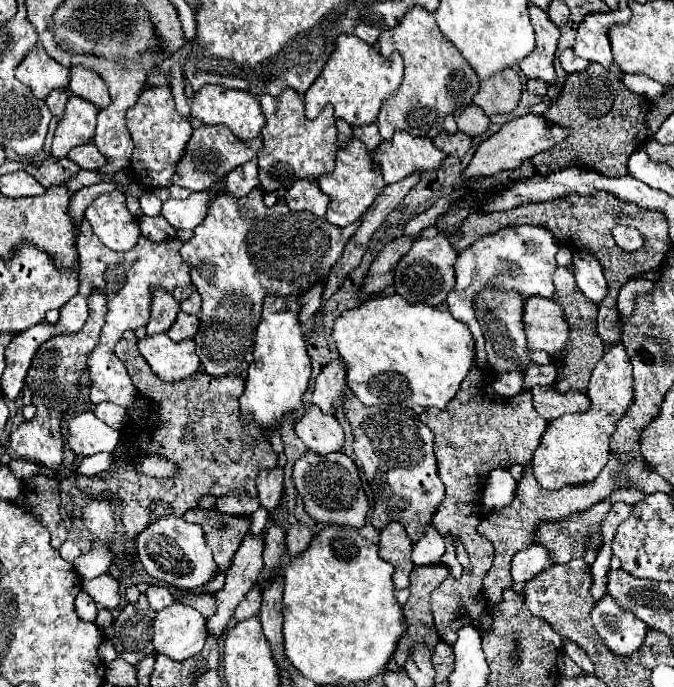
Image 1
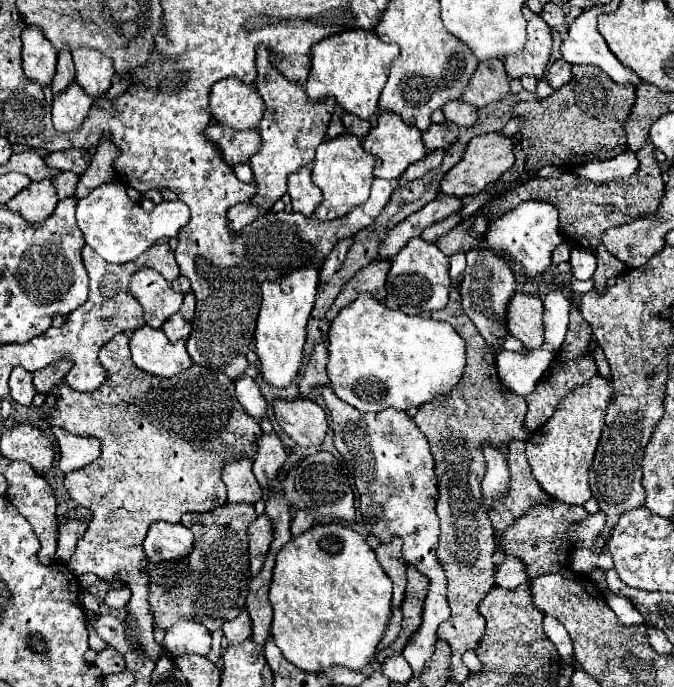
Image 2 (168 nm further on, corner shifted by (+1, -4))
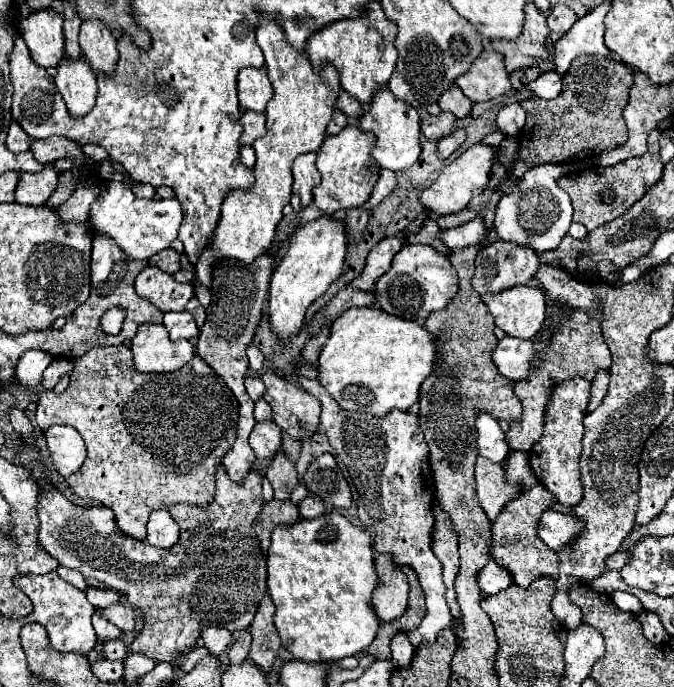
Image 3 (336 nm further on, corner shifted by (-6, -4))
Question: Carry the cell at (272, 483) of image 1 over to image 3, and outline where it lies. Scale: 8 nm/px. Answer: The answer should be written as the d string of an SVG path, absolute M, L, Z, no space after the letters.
M258 421L248 441L256 457L270 459L282 447L282 429L274 421Z

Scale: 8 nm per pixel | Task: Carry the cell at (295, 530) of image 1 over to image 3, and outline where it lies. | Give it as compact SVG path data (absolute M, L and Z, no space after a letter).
M308 495L304 501L298 503L298 509L300 509L300 515L304 519L314 519L314 517L318 517L318 515L324 513L324 503L320 499Z

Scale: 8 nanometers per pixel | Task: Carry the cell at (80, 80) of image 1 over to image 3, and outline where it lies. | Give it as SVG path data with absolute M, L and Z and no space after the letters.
M88 19L80 27L80 49L96 73L112 75L118 63L116 39L110 27L100 19Z

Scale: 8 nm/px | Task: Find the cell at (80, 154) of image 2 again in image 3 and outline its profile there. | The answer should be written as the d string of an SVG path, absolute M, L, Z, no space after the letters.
M54 135L54 137L48 137L48 139L36 139L36 141L32 141L30 151L32 151L34 159L40 161L42 165L54 163L54 161L64 159L64 157L72 157L72 159L76 161L76 169L78 169L78 165L86 161L86 157L82 155L80 145L76 145L76 143L72 143L70 139L60 137L60 135Z

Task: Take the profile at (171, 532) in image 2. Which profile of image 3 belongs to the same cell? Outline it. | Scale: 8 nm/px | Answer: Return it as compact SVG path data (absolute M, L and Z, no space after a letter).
M156 509L150 513L148 535L146 535L146 541L150 545L168 549L178 541L178 537L180 537L180 529L176 527L176 521L164 509Z

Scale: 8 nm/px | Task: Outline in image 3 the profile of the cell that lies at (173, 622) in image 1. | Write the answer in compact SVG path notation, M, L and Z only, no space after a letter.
M208 627L202 631L202 639L204 639L204 645L208 651L216 651L216 655L220 655L234 641L234 633L228 629Z

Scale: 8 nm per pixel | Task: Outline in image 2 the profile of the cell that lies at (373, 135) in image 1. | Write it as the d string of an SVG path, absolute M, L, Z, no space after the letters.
M345 113L343 117L343 125L345 125L345 129L347 129L347 133L351 133L351 135L355 135L359 141L363 141L365 139L365 135L373 129L371 127L371 123L369 121L363 121L363 119L357 119L357 117L353 117L353 115L349 115L349 113Z

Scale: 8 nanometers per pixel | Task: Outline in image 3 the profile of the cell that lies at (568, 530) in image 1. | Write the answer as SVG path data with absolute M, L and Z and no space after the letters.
M538 483L532 489L518 495L516 499L512 499L492 523L492 543L490 543L488 553L502 569L506 569L512 575L518 587L526 589L538 577L546 575L546 577L556 579L558 575L556 553L540 537L536 537L536 523L540 519L540 511L550 509L554 501L556 497L550 495L550 491L544 485Z

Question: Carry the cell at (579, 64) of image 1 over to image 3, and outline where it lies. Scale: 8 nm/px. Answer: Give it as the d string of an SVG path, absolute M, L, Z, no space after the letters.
M556 71L542 73L536 81L528 83L528 89L530 89L532 97L556 99L556 95L560 95L560 91L562 91L562 75L556 75Z

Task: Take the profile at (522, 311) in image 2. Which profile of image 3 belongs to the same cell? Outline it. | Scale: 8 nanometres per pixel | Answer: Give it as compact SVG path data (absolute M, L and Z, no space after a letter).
M516 285L500 293L480 297L494 317L496 327L506 335L534 339L546 319L546 297L538 287Z

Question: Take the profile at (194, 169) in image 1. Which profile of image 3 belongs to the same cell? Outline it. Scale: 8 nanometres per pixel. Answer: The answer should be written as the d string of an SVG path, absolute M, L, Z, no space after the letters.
M244 111L242 119L240 119L244 131L240 137L242 145L252 145L258 137L262 137L266 133L266 115L264 113L256 113L256 111Z

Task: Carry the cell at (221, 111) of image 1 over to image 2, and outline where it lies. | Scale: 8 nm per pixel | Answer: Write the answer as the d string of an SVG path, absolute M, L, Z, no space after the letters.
M223 79L211 87L209 95L211 115L217 123L235 131L257 129L263 119L263 99L253 85L245 85L239 79Z

